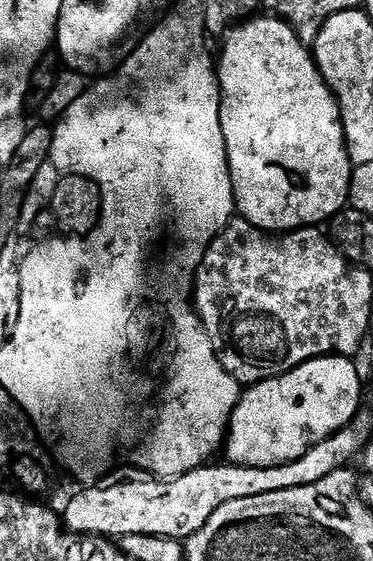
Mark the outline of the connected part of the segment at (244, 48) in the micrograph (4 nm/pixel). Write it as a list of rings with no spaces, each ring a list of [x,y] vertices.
[[[253,16],[232,27],[224,35],[221,46],[221,59],[215,62],[217,71],[217,87],[221,90],[221,119],[223,120],[223,140],[227,144],[227,160],[229,175],[233,185],[233,201],[240,217],[246,218],[260,230],[270,232],[288,232],[302,228],[317,228],[337,217],[349,206],[349,189],[353,179],[353,161],[349,158],[349,149],[345,143],[345,129],[341,123],[341,109],[337,97],[329,90],[325,77],[319,72],[317,63],[313,61],[310,47],[295,36],[295,32],[286,22],[276,16]]]

